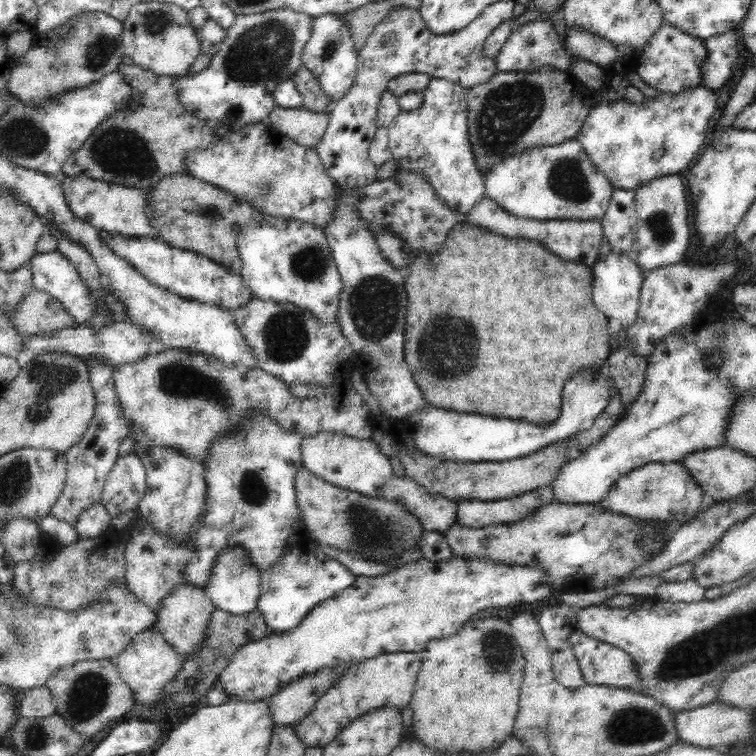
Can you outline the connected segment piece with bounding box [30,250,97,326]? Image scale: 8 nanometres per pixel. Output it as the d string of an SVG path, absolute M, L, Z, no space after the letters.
M55 250L36 253L31 258L30 263L34 288L48 293L52 299L55 298L58 302L61 302L77 326L85 325L93 320L93 317L97 314L94 297L92 297L90 289L86 287L86 283L82 281L76 267L72 266L71 260L68 260L61 252Z

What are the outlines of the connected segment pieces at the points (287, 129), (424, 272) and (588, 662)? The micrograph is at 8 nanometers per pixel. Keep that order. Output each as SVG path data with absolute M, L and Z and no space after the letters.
M275 105L266 120L281 135L300 145L315 149L328 126L329 113L316 113L302 108L282 108Z
M458 223L452 227L452 232L448 232L446 242L438 254L420 253L411 258L409 268L410 275L405 279L408 299L408 314L404 333L405 361L428 405L448 411L524 419L536 425L547 425L559 417L565 382L582 369L600 371L602 365L605 364L611 336L606 329L607 317L593 303L593 267L566 262L536 240L506 238L506 236L492 234L484 228L472 226L470 223Z
M579 630L568 641L586 685L638 690L639 676L627 652Z

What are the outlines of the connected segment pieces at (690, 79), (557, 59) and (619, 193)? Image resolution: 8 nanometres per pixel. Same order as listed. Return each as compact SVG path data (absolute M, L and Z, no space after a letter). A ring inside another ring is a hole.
M663 23L660 28L652 36L652 39L642 49L642 54L636 54L637 58L637 74L658 91L670 93L675 95L682 91L694 89L696 85L703 85L702 82L702 64L708 58L708 51L706 51L705 42L689 36L688 33L682 32L679 28L668 23Z
M534 19L512 29L504 47L495 58L496 69L499 72L538 72L538 68L546 66L567 74L572 72L570 56L559 40L553 22L546 19Z
M614 189L601 223L603 237L608 239L611 252L627 254L637 228L635 190Z

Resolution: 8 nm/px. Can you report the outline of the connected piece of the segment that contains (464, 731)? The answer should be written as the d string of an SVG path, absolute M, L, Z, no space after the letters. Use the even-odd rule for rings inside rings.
M484 618L484 620L470 620L464 623L462 628L456 631L456 634L448 636L440 640L428 641L424 648L419 652L419 660L421 667L417 674L413 695L410 701L410 708L412 709L412 735L415 740L424 743L427 747L434 749L438 753L455 753L466 751L472 754L482 754L482 752L490 752L497 746L500 746L508 737L512 736L513 726L517 712L519 711L519 696L521 693L521 684L523 681L525 658L523 657L522 649L516 642L511 633L511 626L509 622L504 622L500 618Z

